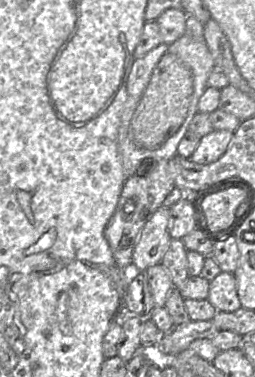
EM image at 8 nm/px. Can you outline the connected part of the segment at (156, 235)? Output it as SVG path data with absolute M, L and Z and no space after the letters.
M164 205L160 206L146 222L132 253L132 265L136 271L144 272L161 262L172 239L169 223L170 209Z

